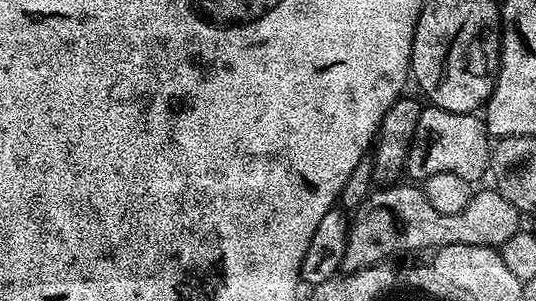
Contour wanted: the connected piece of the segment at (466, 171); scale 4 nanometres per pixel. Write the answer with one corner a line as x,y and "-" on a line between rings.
427,106
419,120
417,116
414,121
405,172
415,182
422,182
433,174
457,174
457,178
476,182
488,175
492,147
486,123
478,115
469,112
457,114

